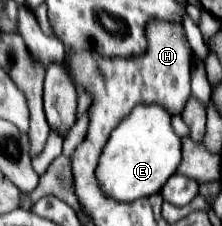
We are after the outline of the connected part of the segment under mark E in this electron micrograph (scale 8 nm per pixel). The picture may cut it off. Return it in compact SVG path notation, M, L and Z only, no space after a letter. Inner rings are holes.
M137 105L131 115L113 129L105 143L95 167L95 179L105 197L129 203L159 193L175 173L177 163L181 163L181 139L173 133L171 113L157 105Z

